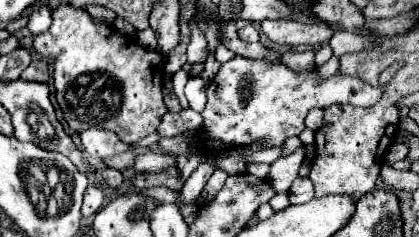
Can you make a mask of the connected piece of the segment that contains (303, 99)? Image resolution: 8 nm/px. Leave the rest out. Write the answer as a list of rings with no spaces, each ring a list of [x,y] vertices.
[[[241,55],[223,63],[215,79],[207,87],[207,105],[203,109],[203,127],[201,137],[211,153],[217,151],[213,141],[221,141],[231,147],[251,145],[257,139],[267,141],[267,147],[281,145],[287,137],[299,135],[305,125],[305,117],[311,109],[331,107],[331,105],[359,105],[371,107],[390,79],[401,65],[394,63],[385,69],[379,77],[379,87],[365,83],[363,79],[353,79],[351,75],[335,73],[327,79],[319,79],[317,65],[295,71],[287,67],[283,61],[269,59],[245,59]]]

